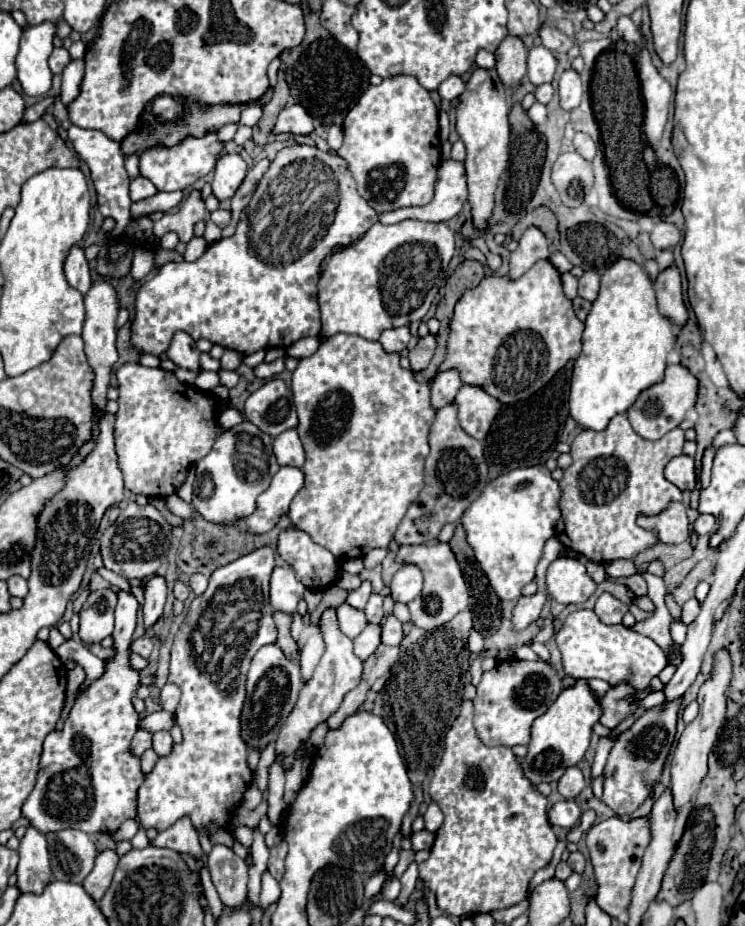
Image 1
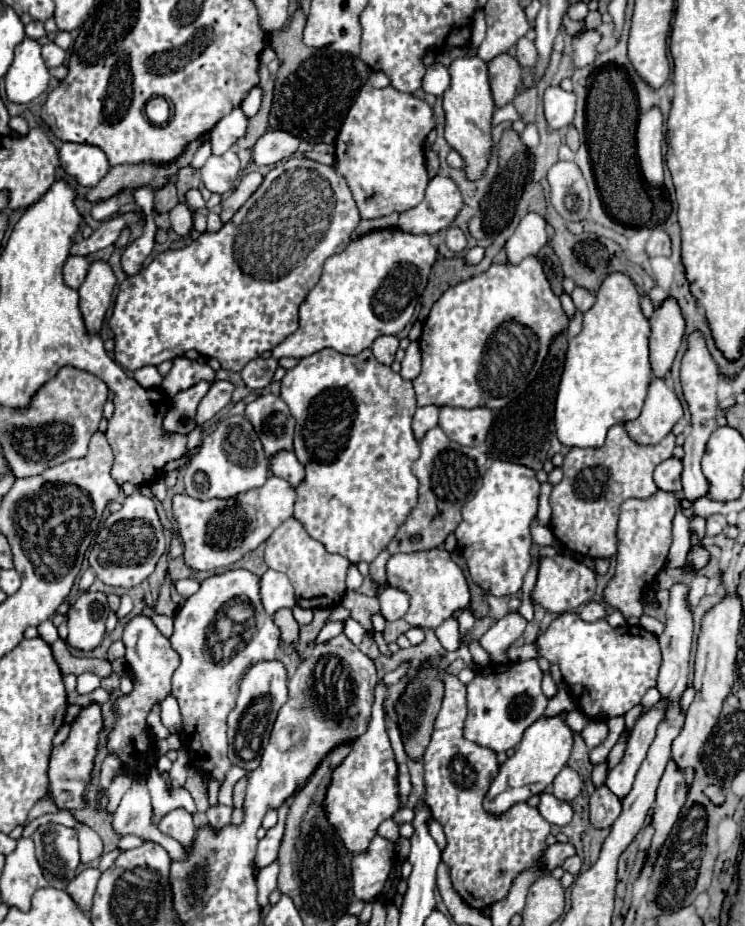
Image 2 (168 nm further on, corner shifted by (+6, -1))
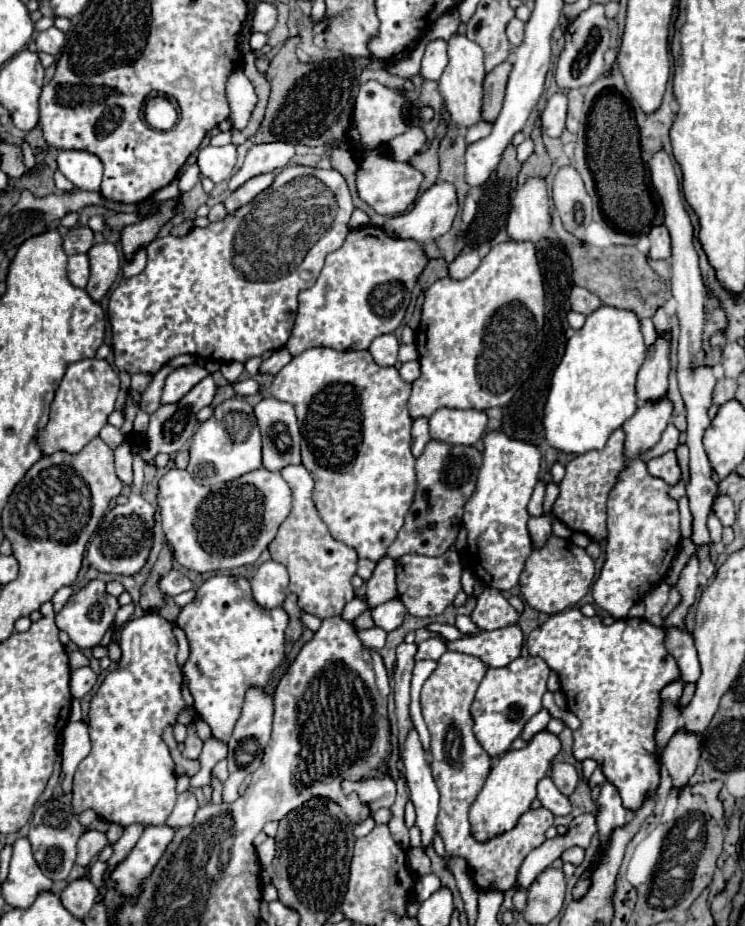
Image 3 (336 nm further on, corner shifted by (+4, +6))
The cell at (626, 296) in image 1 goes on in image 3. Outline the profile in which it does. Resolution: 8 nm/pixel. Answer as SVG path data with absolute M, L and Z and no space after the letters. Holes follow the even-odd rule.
M602 305L594 313L590 313L586 317L584 327L578 329L576 335L568 341L566 353L552 375L550 395L544 407L544 437L548 445L572 455L602 449L612 431L622 427L622 423L630 419L638 409L636 375L644 363L644 357L646 357L646 345L640 331L640 319L634 311Z

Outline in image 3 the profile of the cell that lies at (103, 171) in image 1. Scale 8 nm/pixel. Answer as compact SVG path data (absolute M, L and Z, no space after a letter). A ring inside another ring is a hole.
M76 149L60 151L58 169L64 173L66 179L74 183L76 189L96 191L102 183L104 165L90 151L76 151Z

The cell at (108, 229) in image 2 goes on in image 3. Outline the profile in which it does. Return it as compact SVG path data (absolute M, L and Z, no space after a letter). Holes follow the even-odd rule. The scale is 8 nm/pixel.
M74 227L64 237L64 251L66 255L74 253L88 253L94 245L94 231L88 227Z

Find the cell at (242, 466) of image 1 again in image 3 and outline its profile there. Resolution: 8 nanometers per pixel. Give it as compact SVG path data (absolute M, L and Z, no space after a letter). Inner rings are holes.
M228 399L214 407L214 415L204 421L192 437L188 473L200 485L234 481L262 467L262 439L252 407L240 399Z

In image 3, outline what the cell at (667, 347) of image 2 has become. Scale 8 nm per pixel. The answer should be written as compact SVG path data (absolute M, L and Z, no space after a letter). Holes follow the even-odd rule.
M658 335L656 341L648 347L646 361L638 371L636 393L644 403L648 399L658 399L668 391L668 373L670 373L670 341L666 335Z

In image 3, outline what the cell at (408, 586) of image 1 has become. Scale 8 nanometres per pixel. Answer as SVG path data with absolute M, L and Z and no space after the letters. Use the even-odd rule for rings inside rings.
M398 597L372 609L372 619L376 627L382 627L384 631L394 631L396 627L400 627L404 615L406 615L406 607Z

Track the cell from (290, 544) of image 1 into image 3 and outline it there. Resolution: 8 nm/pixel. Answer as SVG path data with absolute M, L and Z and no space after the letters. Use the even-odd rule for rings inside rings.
M286 465L280 475L286 479L294 493L294 507L288 519L280 525L276 537L268 545L268 551L274 561L286 565L290 573L290 591L298 595L298 607L318 615L320 619L340 615L342 607L354 599L354 587L350 583L352 575L356 573L358 555L352 547L336 541L328 527L318 517L318 511L312 503L312 489L314 481L308 469L300 465Z

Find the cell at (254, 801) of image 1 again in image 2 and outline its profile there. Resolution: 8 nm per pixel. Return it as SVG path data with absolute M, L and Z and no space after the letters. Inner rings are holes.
M216 804L216 806L210 806L206 810L206 816L208 816L208 822L212 828L220 830L222 826L226 826L230 822L230 816L232 816L233 807L222 806L222 804Z

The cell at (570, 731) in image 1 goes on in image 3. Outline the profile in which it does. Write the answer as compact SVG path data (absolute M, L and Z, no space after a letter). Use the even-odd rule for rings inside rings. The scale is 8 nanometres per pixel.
M548 729L536 733L528 745L520 751L506 751L498 763L490 769L490 775L478 793L472 809L470 809L470 823L472 823L472 835L474 839L490 839L496 837L508 829L512 829L518 821L518 817L530 809L530 803L536 797L536 785L542 777L546 777L552 759L560 753L562 743L560 737L550 733Z

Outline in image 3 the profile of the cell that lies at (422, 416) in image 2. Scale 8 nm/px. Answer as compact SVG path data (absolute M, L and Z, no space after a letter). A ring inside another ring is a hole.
M418 417L414 419L412 425L412 453L414 457L420 457L420 453L424 451L424 445L430 439L430 431L428 431L428 417Z

